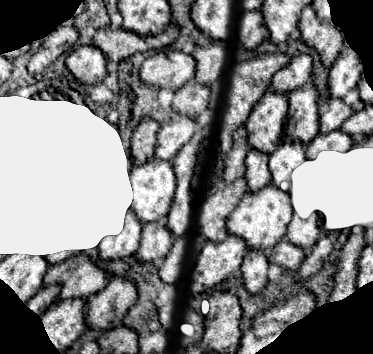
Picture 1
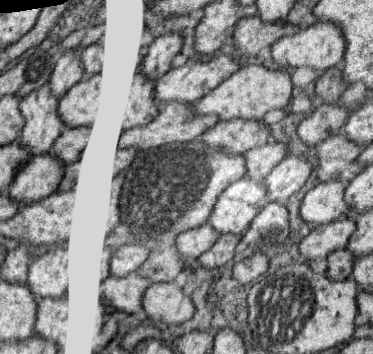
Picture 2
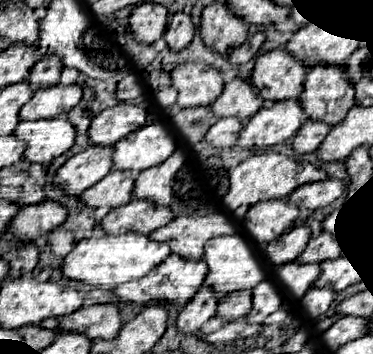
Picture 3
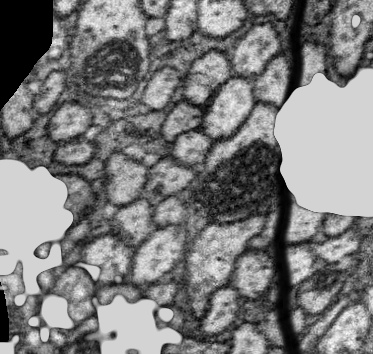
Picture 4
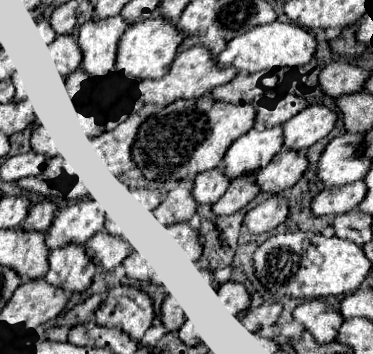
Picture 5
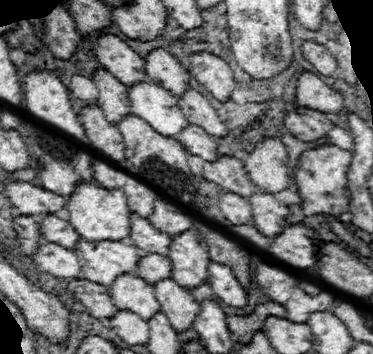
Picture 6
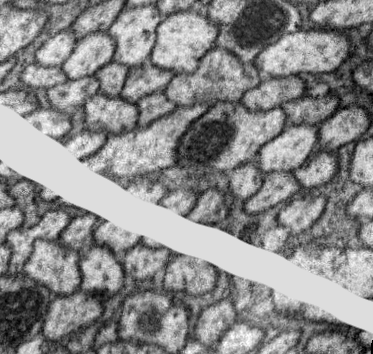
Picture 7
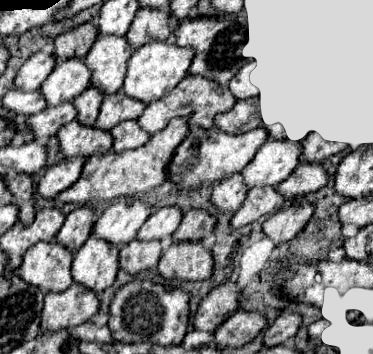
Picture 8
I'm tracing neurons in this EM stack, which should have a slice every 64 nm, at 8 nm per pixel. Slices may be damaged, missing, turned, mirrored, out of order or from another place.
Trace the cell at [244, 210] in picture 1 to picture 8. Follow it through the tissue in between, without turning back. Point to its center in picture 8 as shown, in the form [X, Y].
[155, 69]

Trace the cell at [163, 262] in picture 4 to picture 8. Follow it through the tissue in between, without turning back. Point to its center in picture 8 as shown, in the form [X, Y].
[118, 226]

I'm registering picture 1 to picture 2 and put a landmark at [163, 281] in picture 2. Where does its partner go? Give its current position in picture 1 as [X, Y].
[180, 95]

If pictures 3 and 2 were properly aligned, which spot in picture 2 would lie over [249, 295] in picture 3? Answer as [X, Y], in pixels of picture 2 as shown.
[88, 67]

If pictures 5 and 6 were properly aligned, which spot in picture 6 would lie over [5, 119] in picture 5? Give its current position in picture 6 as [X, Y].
[188, 317]

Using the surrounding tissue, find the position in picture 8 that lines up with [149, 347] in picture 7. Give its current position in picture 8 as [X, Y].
[143, 346]

